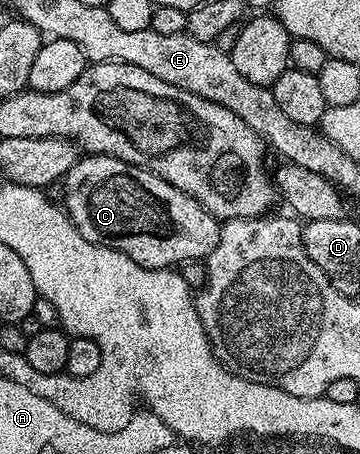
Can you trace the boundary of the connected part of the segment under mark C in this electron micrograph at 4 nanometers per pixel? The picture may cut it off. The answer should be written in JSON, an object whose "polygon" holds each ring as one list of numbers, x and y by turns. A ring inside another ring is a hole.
{"polygon":[[93,154,90,156,80,157,75,163,75,167,67,173,65,179,67,187,67,200,65,203,65,213,71,219,77,232,81,232,81,236,85,236,85,240,89,240,98,246,108,246,111,250,121,252,125,256,129,256,129,260,133,260,137,264,141,264,150,270,166,270,168,268,182,267,184,262,193,262,196,260,206,259,212,248,217,244,220,223,213,217,207,209,203,207,197,200,193,200,185,192,181,192,181,188,173,188,173,184,169,184,161,176,157,176,152,170,144,170,142,166,131,166,128,162,122,162,116,158,110,158,107,154]]}

